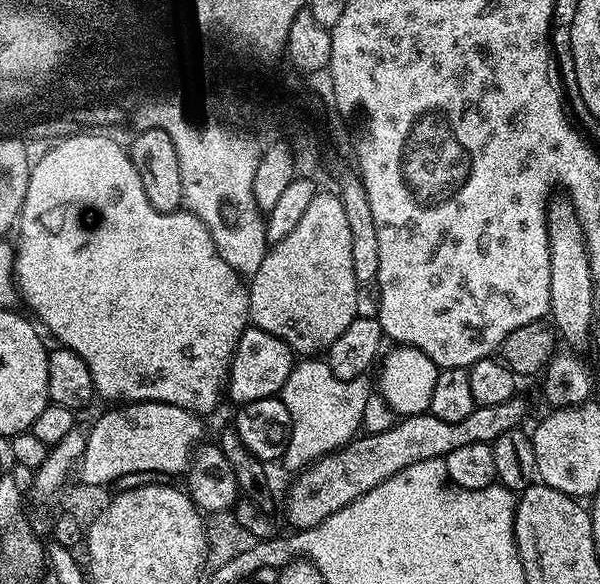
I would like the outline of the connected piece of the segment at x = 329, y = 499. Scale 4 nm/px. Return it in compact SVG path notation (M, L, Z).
M515 395L498 405L476 407L463 421L441 421L427 411L407 415L398 421L400 423L384 431L357 436L347 446L324 456L297 474L286 499L289 523L295 530L317 527L338 509L353 503L394 473L418 461L444 458L464 445L491 443L503 432L519 428L526 415L526 403L521 397Z

